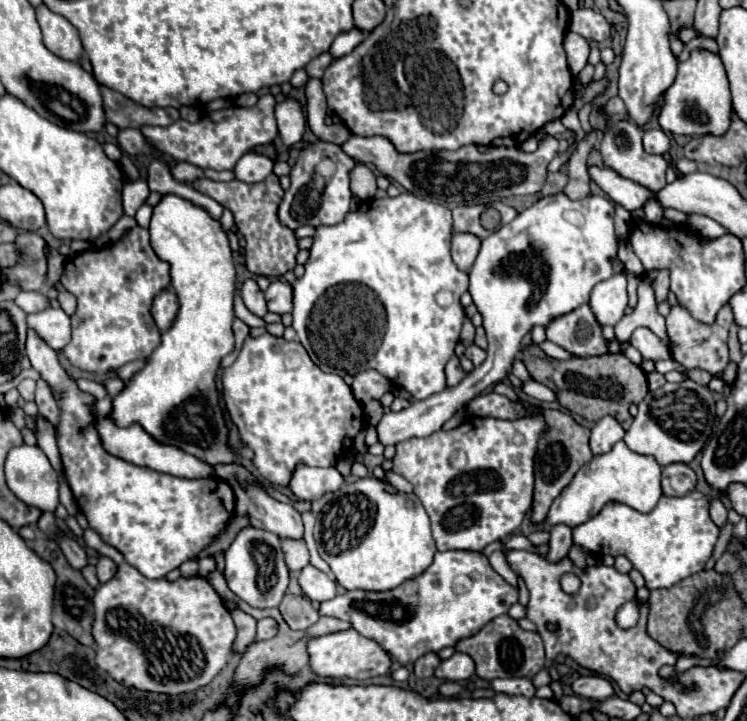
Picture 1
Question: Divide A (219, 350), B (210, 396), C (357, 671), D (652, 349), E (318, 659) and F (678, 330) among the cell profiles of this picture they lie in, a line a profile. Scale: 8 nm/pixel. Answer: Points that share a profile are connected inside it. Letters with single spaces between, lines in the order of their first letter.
A B
C E
D
F

